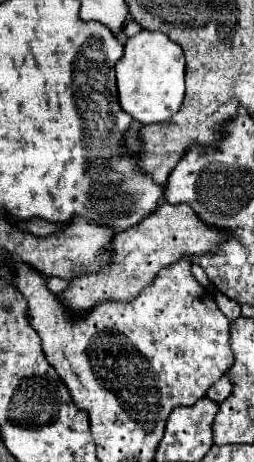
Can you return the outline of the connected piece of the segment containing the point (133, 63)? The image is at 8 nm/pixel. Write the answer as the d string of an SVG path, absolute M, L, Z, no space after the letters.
M141 30L127 38L125 54L115 66L119 102L141 124L155 124L169 120L181 106L185 94L185 58L177 42L155 30Z

